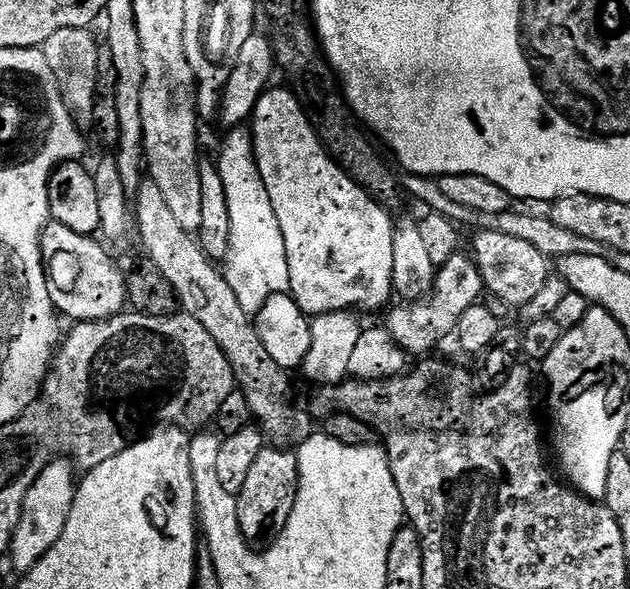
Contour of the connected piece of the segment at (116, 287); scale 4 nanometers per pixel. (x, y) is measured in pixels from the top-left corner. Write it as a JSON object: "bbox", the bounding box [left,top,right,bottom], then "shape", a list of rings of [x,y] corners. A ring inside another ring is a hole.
{"bbox":[40,221,128,323],"shape":[[[54,221],[44,225],[44,231],[40,237],[40,251],[44,261],[44,275],[50,292],[50,300],[61,315],[72,318],[73,323],[97,322],[112,318],[116,314],[123,314],[128,301],[128,284],[125,271],[116,267],[116,262],[104,251],[105,243],[95,237],[78,232],[70,232],[66,224],[58,224]]]}

